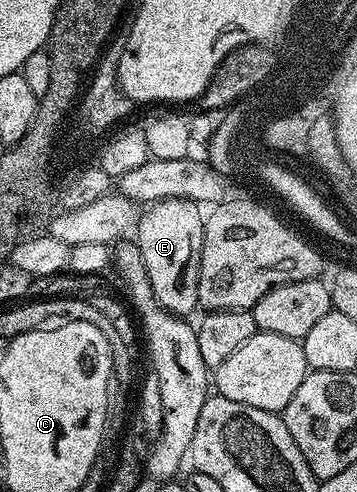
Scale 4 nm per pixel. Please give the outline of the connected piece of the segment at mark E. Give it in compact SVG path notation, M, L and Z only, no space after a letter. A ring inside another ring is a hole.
M190 199L158 200L139 216L134 242L140 249L153 295L158 304L179 317L188 317L199 306L199 253L203 247L205 214Z

